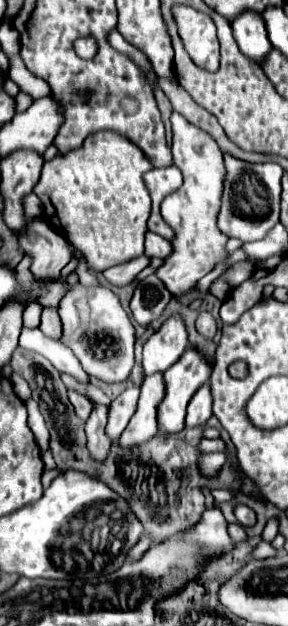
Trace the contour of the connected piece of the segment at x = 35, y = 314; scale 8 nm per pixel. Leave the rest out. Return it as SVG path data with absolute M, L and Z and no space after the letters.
M29 304L23 312L23 328L37 328L39 326L39 318L41 318L41 306L37 304Z

